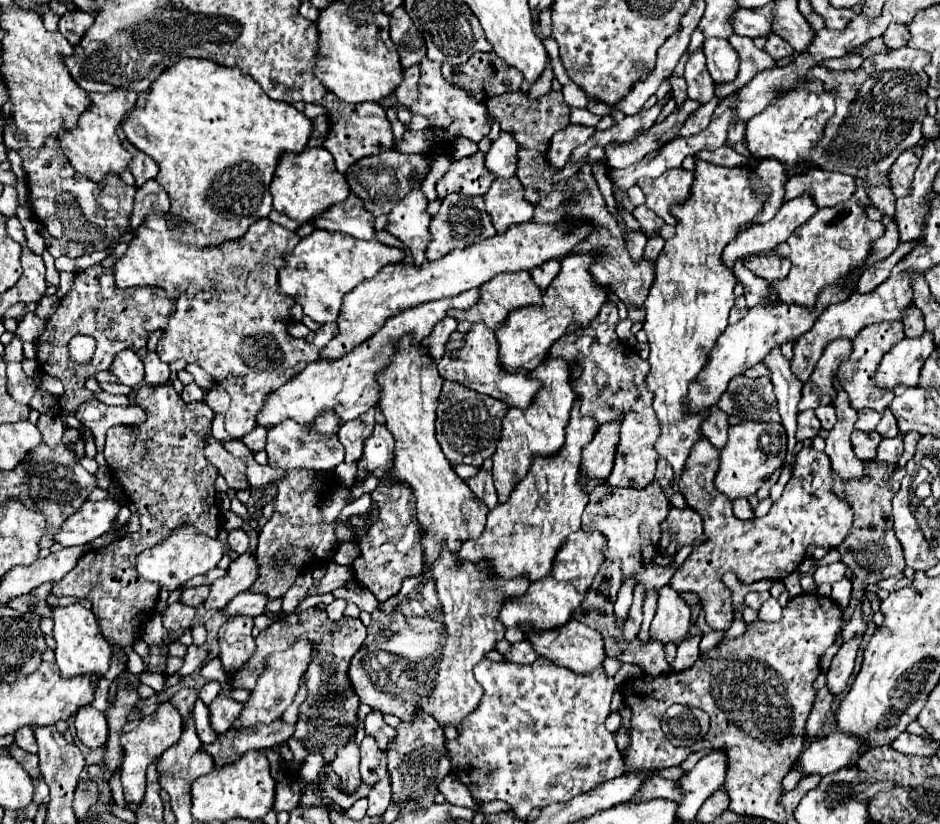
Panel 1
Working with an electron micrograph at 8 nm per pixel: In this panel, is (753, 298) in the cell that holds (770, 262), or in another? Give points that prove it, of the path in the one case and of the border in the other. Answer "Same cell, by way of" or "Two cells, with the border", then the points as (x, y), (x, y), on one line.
Two cells, with the border (746, 260), (744, 264), (746, 270), (752, 271), (757, 277), (760, 277), (761, 279), (768, 281), (771, 285)

